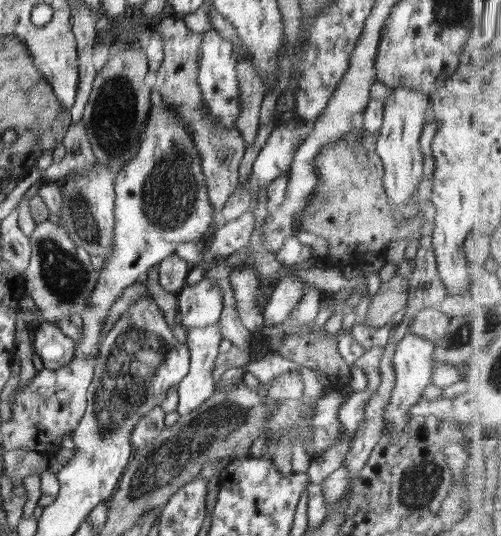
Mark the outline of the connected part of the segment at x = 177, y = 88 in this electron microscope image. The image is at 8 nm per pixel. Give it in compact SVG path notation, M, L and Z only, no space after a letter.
M164 19L156 25L156 29L164 35L164 60L158 69L152 94L168 102L168 106L174 108L180 114L180 118L188 124L188 130L194 138L194 144L202 159L202 174L206 180L210 203L215 210L222 210L224 203L228 201L228 197L238 185L238 169L248 145L237 129L224 129L222 125L217 125L214 117L208 113L208 107L202 99L198 84L200 67L197 60L203 35L190 31L184 22Z

